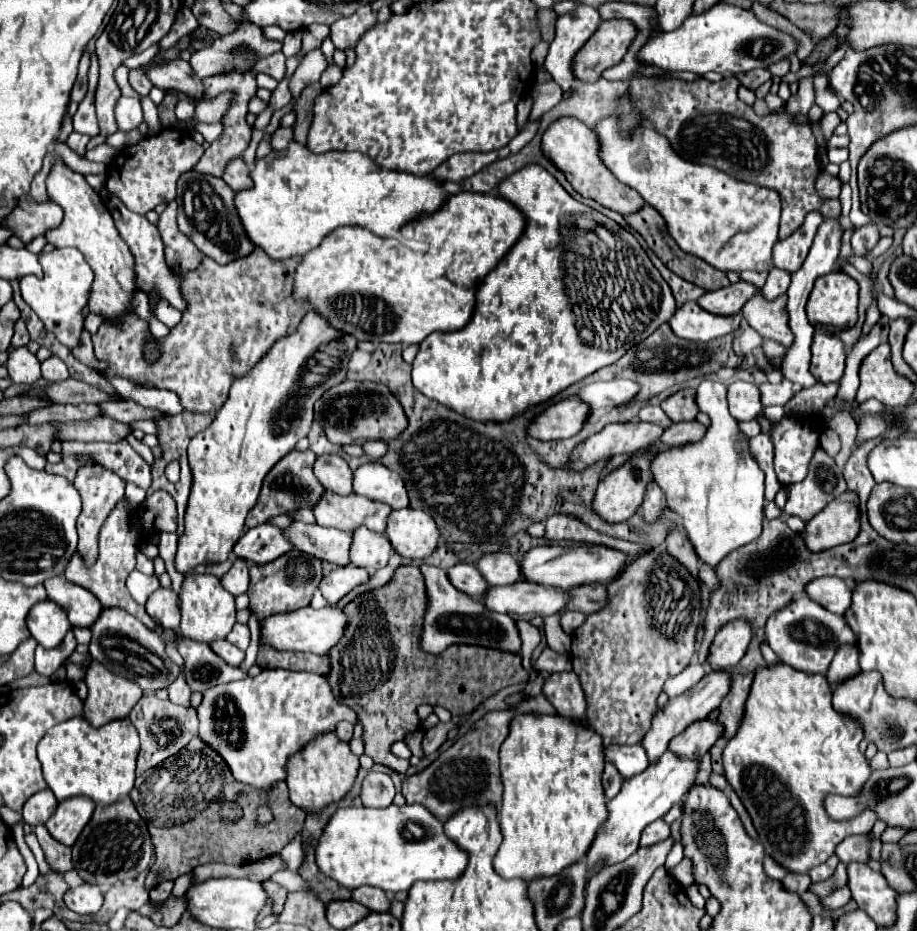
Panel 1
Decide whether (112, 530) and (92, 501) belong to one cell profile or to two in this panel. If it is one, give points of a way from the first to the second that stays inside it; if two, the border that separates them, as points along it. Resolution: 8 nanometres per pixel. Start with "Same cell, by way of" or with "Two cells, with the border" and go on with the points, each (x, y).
Two cells, with the border (92, 564), (94, 564), (96, 556), (98, 556), (98, 536), (101, 527), (106, 523), (107, 517), (113, 512), (116, 504), (119, 504), (122, 500)

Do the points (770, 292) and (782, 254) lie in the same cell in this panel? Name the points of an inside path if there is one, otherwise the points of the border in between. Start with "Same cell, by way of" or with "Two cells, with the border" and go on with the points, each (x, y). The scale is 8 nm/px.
Two cells, with the border (773, 266), (778, 267), (779, 269), (784, 269), (786, 272), (792, 274)

